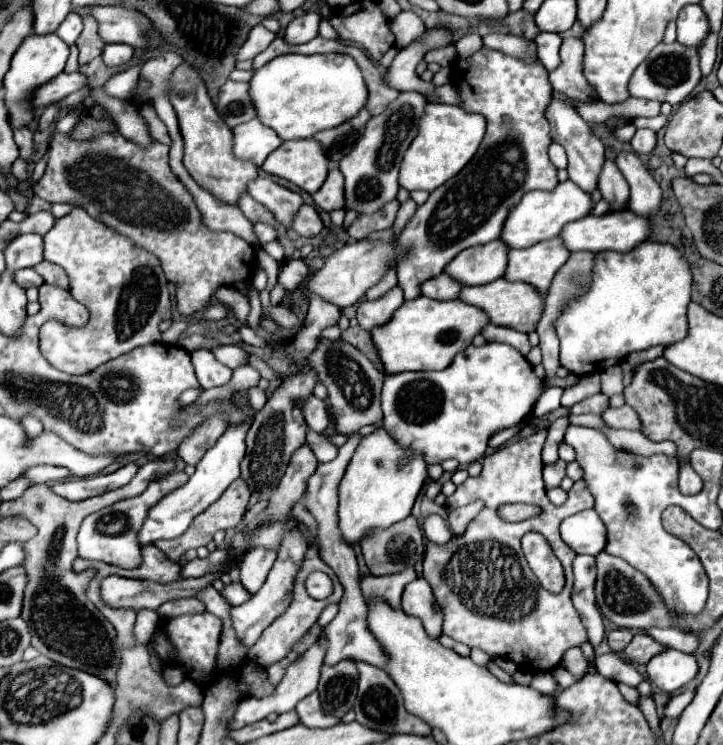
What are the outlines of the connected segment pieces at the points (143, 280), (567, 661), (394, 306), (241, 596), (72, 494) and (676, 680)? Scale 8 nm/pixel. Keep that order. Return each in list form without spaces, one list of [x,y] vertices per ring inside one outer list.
[[[74,206],[72,212],[64,218],[58,218],[54,228],[44,236],[44,260],[58,264],[70,278],[70,294],[74,300],[84,304],[90,312],[90,320],[82,328],[64,326],[60,320],[48,320],[40,330],[40,348],[50,364],[66,374],[86,374],[106,360],[112,360],[120,354],[130,352],[136,346],[160,342],[158,324],[170,318],[172,298],[168,290],[168,280],[160,268],[160,260],[136,246],[130,238],[118,234],[110,226],[94,220],[84,208]]]
[[[570,648],[568,652],[565,652],[562,666],[564,666],[568,672],[572,672],[574,676],[582,676],[584,670],[588,668],[588,664],[584,662],[584,656],[582,656],[582,650],[580,650],[580,648]]]
[[[398,286],[390,290],[386,296],[374,300],[374,302],[362,302],[358,306],[358,324],[372,334],[372,330],[386,324],[386,320],[392,318],[392,314],[402,306],[402,292],[398,292]]]
[[[236,582],[236,584],[228,584],[226,588],[224,588],[224,592],[222,592],[222,596],[232,604],[232,606],[238,606],[238,604],[244,604],[246,600],[250,600],[252,596],[246,592],[246,588],[240,584],[240,582]]]
[[[126,464],[112,474],[98,474],[90,478],[70,478],[62,482],[54,482],[50,490],[66,500],[84,500],[90,496],[98,496],[106,490],[114,490],[118,486],[128,484],[136,470],[138,470],[136,464]]]
[[[668,648],[650,660],[646,664],[646,670],[650,682],[654,682],[662,692],[672,694],[696,676],[698,664],[692,654]]]

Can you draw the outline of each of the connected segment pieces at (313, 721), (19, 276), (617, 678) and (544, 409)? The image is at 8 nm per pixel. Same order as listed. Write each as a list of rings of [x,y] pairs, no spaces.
[[[312,692],[304,700],[300,700],[296,704],[296,712],[298,712],[302,724],[308,726],[308,728],[328,728],[328,726],[338,724],[336,718],[326,716],[322,712],[322,706],[320,706],[320,700],[318,700],[318,692]]]
[[[22,268],[18,272],[14,272],[14,282],[20,288],[30,288],[30,286],[42,286],[44,280],[40,274],[34,272],[34,268]]]
[[[608,652],[608,654],[602,654],[594,660],[594,666],[598,670],[598,674],[602,674],[604,678],[610,678],[614,682],[620,682],[620,684],[628,684],[628,686],[638,686],[644,678],[640,676],[640,672],[626,660],[620,658],[620,654],[616,652]]]
[[[548,388],[540,398],[538,404],[534,406],[534,416],[544,416],[552,410],[556,410],[560,406],[560,396],[562,396],[564,388]]]

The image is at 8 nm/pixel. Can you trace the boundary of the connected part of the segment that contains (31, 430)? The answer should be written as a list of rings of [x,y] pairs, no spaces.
[[[26,414],[26,416],[24,416],[22,426],[26,428],[26,434],[28,434],[30,438],[36,436],[38,432],[42,432],[42,422],[40,422],[36,416],[32,416],[32,414]]]

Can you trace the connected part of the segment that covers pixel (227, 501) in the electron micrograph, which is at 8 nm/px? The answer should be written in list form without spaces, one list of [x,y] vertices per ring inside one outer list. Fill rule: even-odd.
[[[242,478],[234,480],[234,484],[230,484],[230,488],[226,488],[226,492],[206,512],[202,512],[202,516],[198,516],[190,530],[186,530],[178,540],[158,540],[154,546],[170,560],[178,562],[186,550],[206,546],[218,530],[236,528],[246,510],[248,498],[250,490],[242,484]]]

